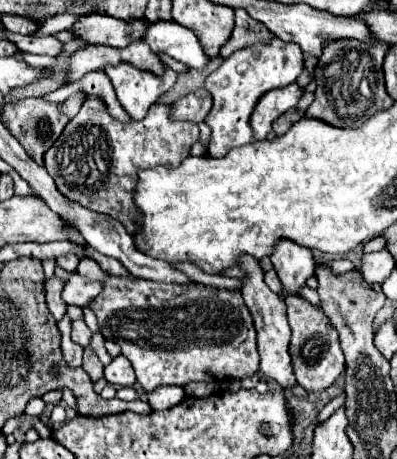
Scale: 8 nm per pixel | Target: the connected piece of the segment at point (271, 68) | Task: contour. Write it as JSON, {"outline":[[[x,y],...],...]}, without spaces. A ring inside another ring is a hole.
{"outline":[[[273,38],[271,44],[255,44],[243,50],[237,50],[227,58],[213,74],[209,74],[205,88],[213,96],[213,108],[209,110],[205,124],[211,128],[211,138],[207,144],[207,154],[213,158],[225,156],[231,148],[245,146],[255,142],[253,130],[249,126],[249,116],[257,100],[269,90],[289,86],[303,72],[303,52],[297,44],[285,44],[279,38]]]}

